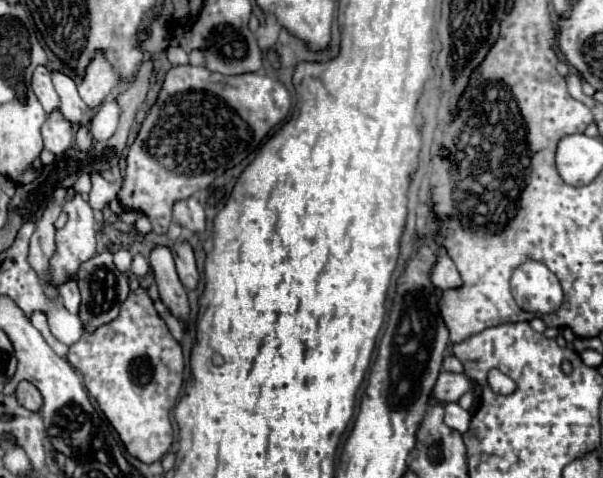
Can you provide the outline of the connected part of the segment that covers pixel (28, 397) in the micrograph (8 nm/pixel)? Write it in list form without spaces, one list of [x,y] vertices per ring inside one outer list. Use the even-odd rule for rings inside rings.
[[[20,382],[16,396],[18,396],[20,404],[26,406],[28,410],[40,410],[40,406],[42,406],[42,396],[30,382]]]

